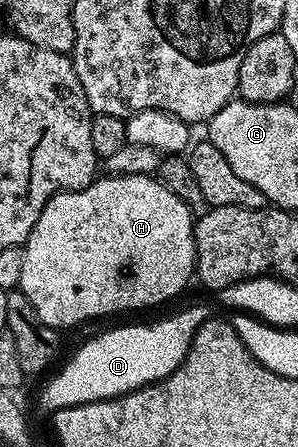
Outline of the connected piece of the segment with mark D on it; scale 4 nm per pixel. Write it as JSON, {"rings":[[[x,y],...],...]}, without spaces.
{"rings":[[[198,303],[195,307],[186,307],[179,315],[170,315],[167,319],[158,319],[155,323],[130,323],[127,327],[114,327],[111,331],[102,331],[91,337],[87,343],[82,343],[70,355],[70,360],[51,377],[42,391],[38,403],[47,413],[53,413],[81,403],[91,403],[101,399],[116,399],[126,395],[149,383],[158,383],[166,379],[182,364],[188,349],[192,345],[192,337],[196,337],[196,329],[204,325],[206,319],[211,318],[204,304]]]}

